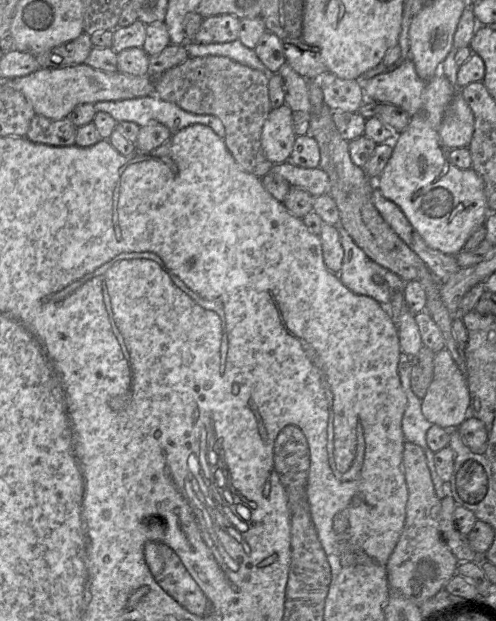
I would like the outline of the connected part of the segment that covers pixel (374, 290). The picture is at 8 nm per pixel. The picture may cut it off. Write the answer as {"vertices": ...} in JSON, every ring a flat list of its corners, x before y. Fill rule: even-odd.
{"vertices":[[340,222,335,226,339,231,340,241,344,250,342,267,338,273,340,281,352,292,371,297,382,306,388,306,392,292,403,290,405,281,403,281,397,274,370,259,365,252,355,244,352,237,343,228],[375,274,381,275,387,283,384,285,378,285,374,283,372,277]]}

